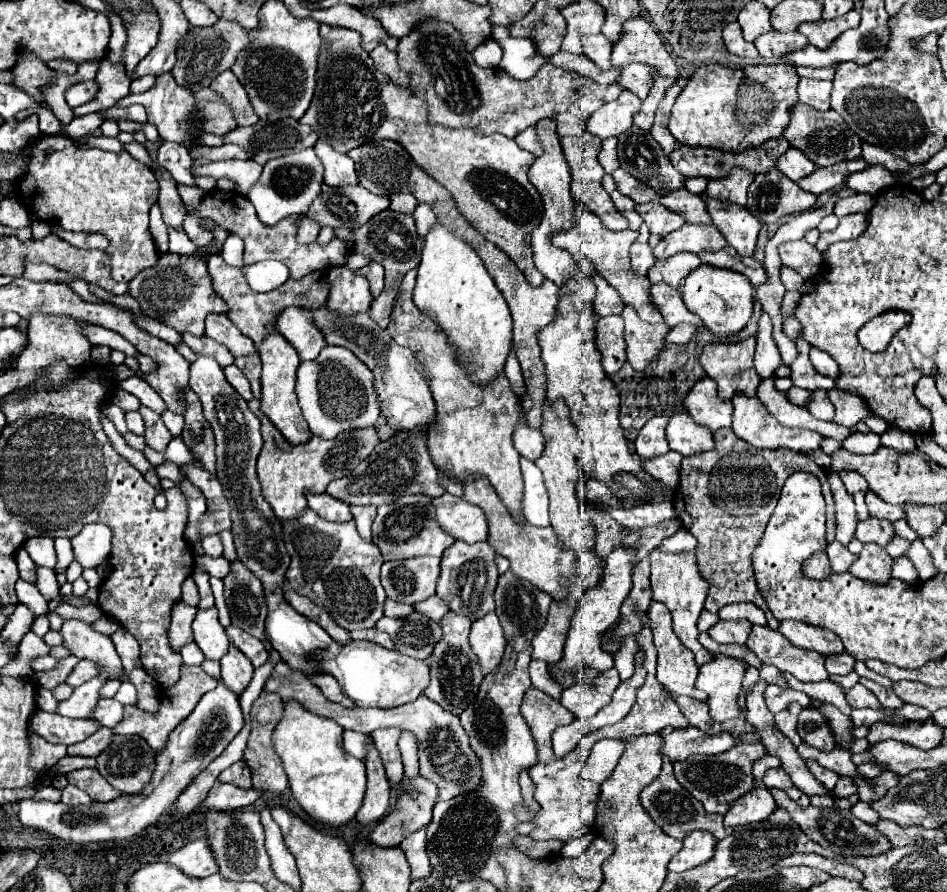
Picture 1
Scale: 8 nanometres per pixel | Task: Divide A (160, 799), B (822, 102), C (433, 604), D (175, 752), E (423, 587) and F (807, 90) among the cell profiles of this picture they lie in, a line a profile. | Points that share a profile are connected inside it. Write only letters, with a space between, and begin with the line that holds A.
A D
B F
C
E

